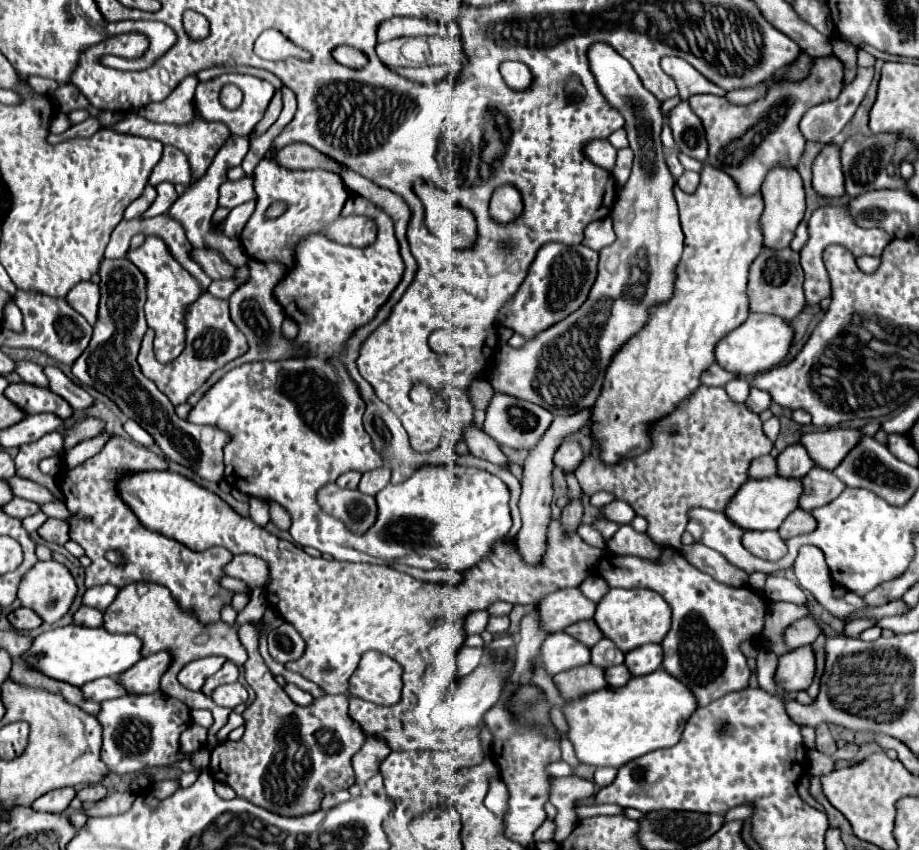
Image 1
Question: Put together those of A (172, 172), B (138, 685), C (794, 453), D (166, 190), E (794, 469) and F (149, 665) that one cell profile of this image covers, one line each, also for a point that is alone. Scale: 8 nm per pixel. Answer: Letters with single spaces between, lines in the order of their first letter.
A
B F
C E
D

